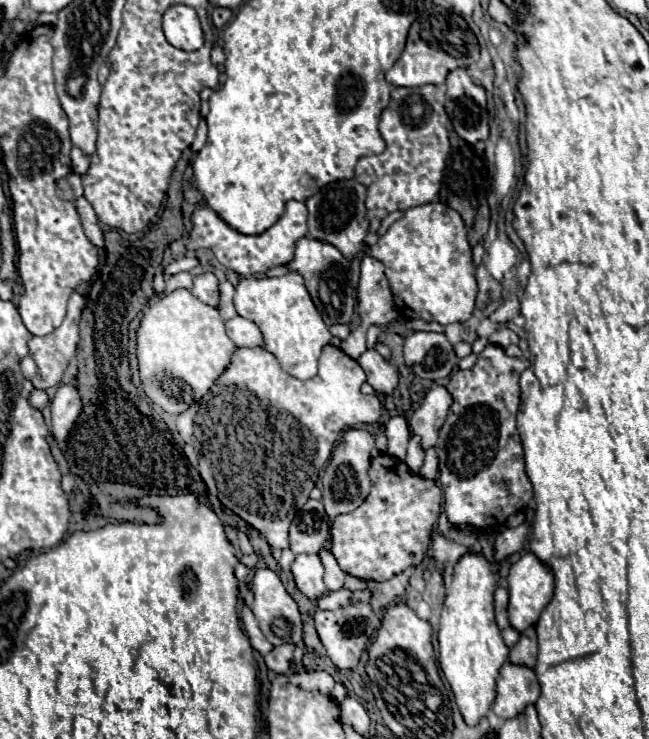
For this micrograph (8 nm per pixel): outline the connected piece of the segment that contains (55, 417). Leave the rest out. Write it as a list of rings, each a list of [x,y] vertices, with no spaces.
[[[60,384],[52,402],[50,402],[50,410],[52,410],[52,434],[56,438],[56,442],[64,440],[72,426],[76,424],[76,418],[80,416],[80,394],[76,390],[76,386],[72,384]]]

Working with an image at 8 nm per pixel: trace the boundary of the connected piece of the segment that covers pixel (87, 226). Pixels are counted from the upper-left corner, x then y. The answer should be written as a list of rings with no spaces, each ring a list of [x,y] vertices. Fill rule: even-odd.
[[[78,200],[78,214],[82,218],[82,224],[84,224],[84,230],[86,230],[86,236],[90,238],[92,244],[96,244],[98,248],[104,246],[104,238],[102,238],[102,230],[100,230],[100,224],[98,224],[98,218],[92,210],[90,204],[86,204],[86,200]]]

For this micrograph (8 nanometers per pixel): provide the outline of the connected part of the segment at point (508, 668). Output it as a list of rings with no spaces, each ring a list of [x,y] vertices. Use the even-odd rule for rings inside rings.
[[[504,664],[500,678],[496,682],[496,700],[492,710],[496,716],[508,720],[524,714],[524,710],[534,704],[540,696],[540,686],[536,674],[530,668]]]

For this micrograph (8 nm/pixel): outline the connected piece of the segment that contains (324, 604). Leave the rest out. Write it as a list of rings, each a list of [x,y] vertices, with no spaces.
[[[338,590],[338,592],[326,592],[324,596],[318,598],[318,608],[320,610],[334,610],[340,606],[346,606],[350,602],[350,594],[348,590]]]

